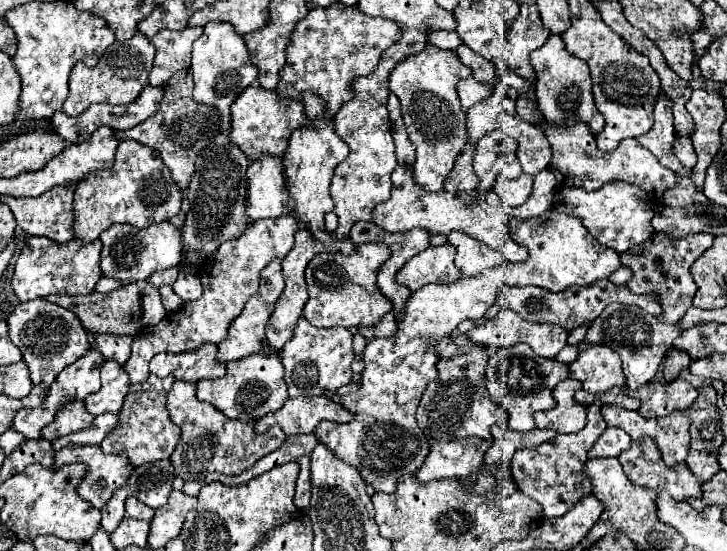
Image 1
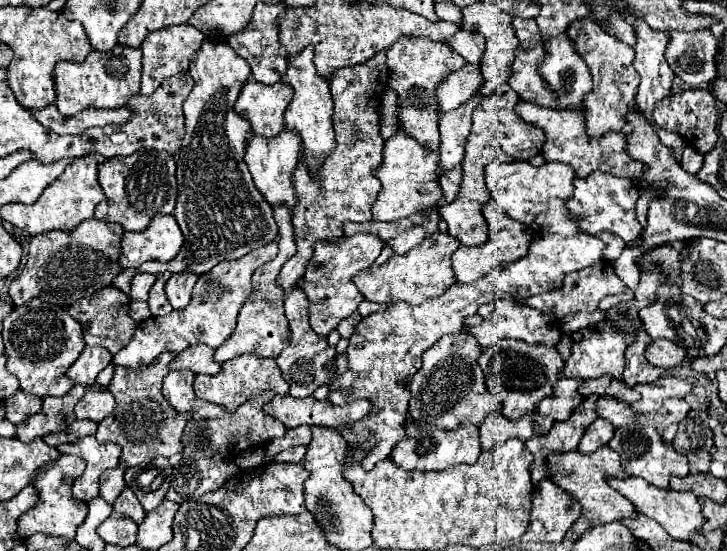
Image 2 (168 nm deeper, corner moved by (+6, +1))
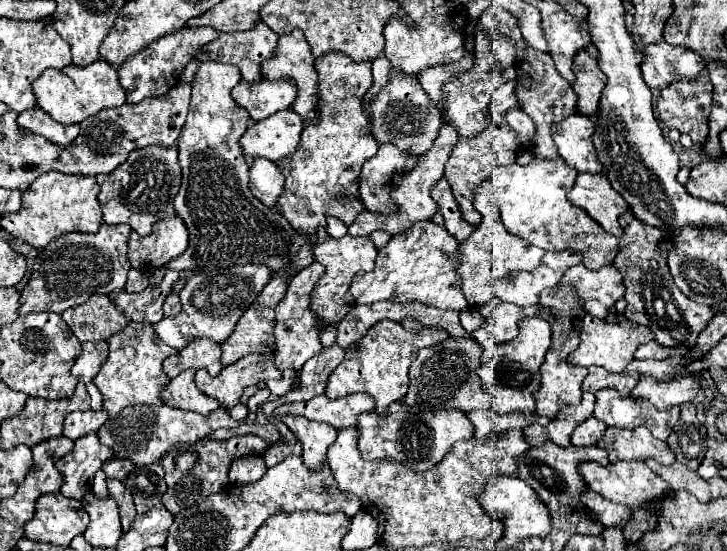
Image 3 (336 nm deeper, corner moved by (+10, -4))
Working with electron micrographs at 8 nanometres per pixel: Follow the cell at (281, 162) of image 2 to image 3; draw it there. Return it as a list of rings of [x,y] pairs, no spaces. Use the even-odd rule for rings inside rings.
[[[286,109],[268,119],[248,125],[246,135],[240,139],[244,155],[248,161],[254,157],[266,157],[278,161],[286,155],[292,155],[300,143],[302,119],[296,111]]]

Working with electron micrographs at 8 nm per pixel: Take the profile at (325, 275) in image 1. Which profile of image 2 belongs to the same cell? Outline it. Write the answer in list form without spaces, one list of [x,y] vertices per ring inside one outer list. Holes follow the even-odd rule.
[[[356,234],[350,238],[340,238],[338,244],[314,246],[314,258],[310,258],[306,272],[302,276],[302,290],[308,296],[310,326],[316,334],[328,336],[344,318],[352,316],[358,310],[358,304],[364,300],[360,290],[354,284],[354,276],[368,268],[378,254],[382,252],[382,242],[372,234]]]

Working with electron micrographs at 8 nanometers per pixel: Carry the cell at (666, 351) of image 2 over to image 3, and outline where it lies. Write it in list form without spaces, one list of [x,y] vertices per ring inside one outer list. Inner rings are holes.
[[[650,341],[642,347],[638,347],[634,353],[636,359],[668,359],[672,355],[674,355],[672,347],[660,347],[656,341]]]

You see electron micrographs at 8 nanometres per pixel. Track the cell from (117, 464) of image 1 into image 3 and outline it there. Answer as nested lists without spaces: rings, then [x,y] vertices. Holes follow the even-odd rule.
[[[88,433],[74,441],[74,449],[56,461],[56,469],[64,475],[62,495],[82,499],[92,489],[94,473],[112,459],[112,449],[104,447],[96,433]]]

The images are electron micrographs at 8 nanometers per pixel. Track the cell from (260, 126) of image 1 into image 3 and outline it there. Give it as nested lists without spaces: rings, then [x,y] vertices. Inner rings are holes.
[[[242,79],[232,89],[232,99],[244,107],[254,121],[260,121],[274,115],[276,111],[288,109],[296,99],[296,91],[294,79],[262,79],[260,83],[248,83]]]

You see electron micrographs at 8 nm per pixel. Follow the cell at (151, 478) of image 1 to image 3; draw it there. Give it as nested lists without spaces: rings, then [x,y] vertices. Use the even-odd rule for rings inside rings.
[[[160,463],[152,465],[136,465],[132,469],[132,475],[124,481],[128,491],[134,495],[134,505],[138,513],[148,513],[152,507],[156,507],[166,493],[164,483],[164,469]]]

